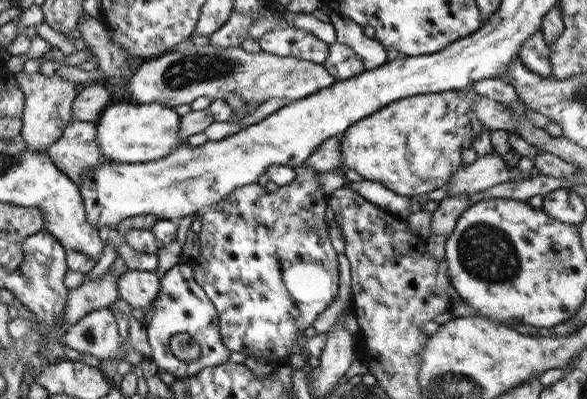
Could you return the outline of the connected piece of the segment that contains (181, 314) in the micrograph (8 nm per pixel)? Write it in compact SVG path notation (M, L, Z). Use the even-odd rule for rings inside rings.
M178 263L166 270L160 278L159 292L149 306L153 314L149 323L144 326L144 330L159 330L159 356L151 353L153 358L159 358L158 372L168 373L177 380L185 380L193 378L203 368L225 364L228 360L230 350L227 350L221 342L217 311L200 285L194 281L191 267ZM177 333L187 333L196 340L200 348L197 360L186 363L178 360L170 351L168 340Z

